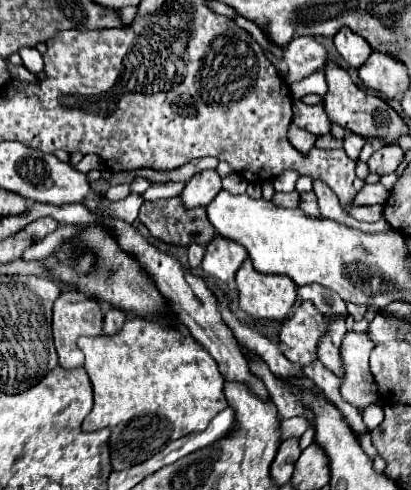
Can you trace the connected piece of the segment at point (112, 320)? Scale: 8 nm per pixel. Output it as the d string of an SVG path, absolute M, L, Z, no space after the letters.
M109 309L109 311L105 313L105 317L103 317L103 333L105 333L105 335L117 333L117 329L121 329L121 325L125 323L125 319L127 319L127 315L125 315L123 311L119 311L119 309Z

